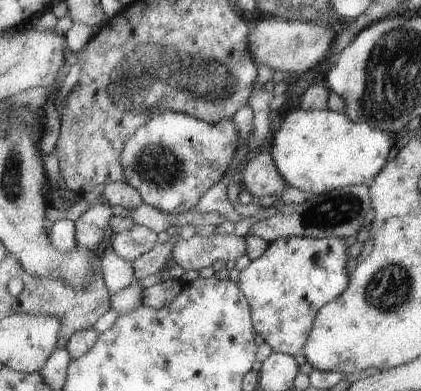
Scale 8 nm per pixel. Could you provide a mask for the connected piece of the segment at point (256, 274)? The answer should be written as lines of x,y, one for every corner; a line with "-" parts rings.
292,236
278,238
268,244
265,253
251,261
239,274
239,286
253,307
254,328
261,338
278,353
303,354
314,328
314,321
326,304
338,300
349,289
352,272
346,269
348,248
345,238
310,238

